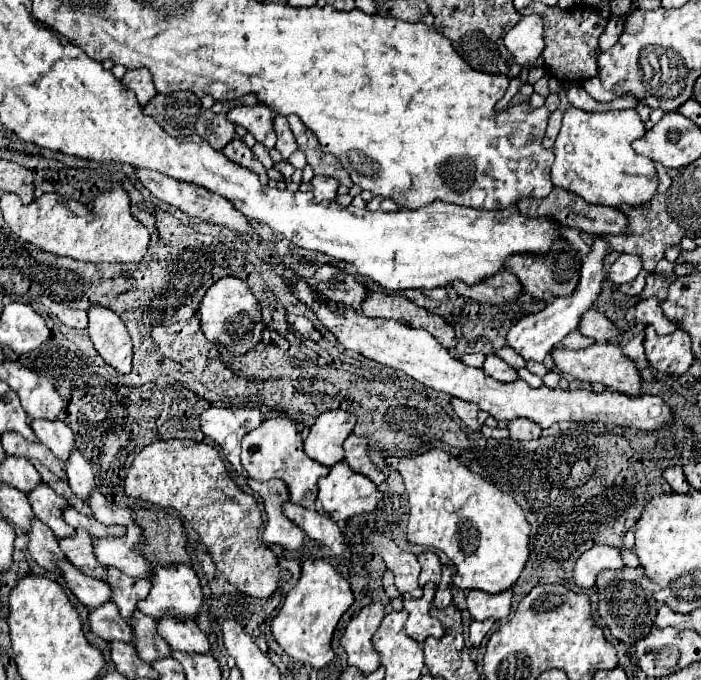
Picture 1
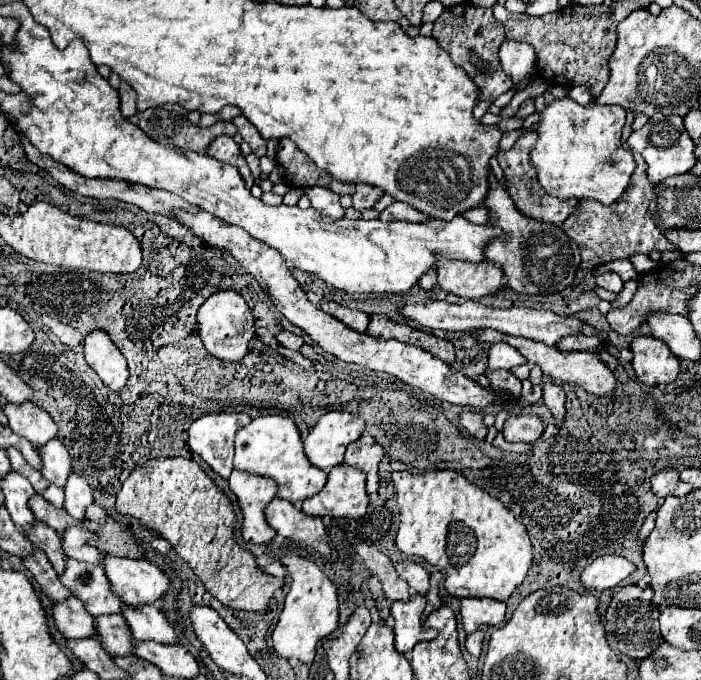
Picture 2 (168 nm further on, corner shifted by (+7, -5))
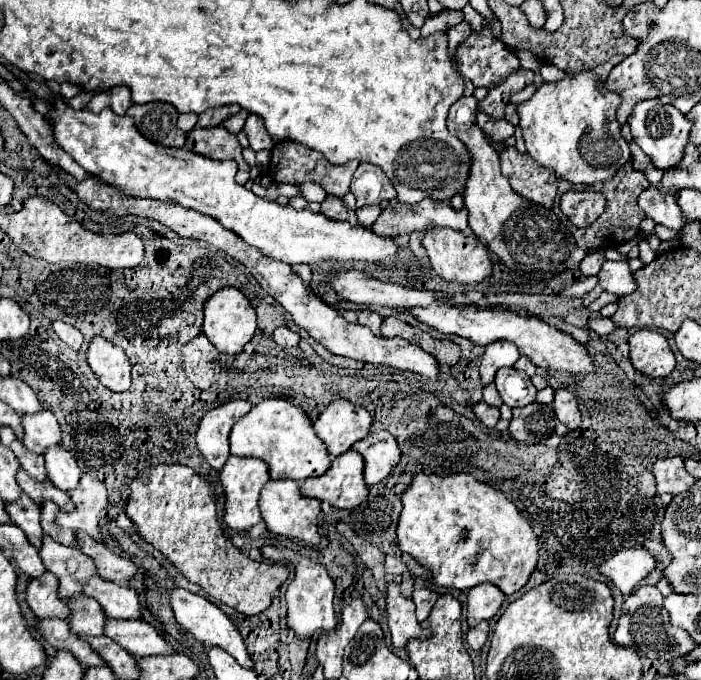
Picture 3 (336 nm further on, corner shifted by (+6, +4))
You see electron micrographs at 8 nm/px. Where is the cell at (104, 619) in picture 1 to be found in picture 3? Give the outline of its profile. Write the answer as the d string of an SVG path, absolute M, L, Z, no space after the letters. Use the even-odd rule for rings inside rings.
M44 573L28 583L28 605L38 619L68 619L72 615L68 603L58 595L58 581L52 573Z

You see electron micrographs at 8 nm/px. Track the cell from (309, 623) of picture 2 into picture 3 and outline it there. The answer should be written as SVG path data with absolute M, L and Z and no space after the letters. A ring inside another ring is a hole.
M266 545L262 547L262 555L272 561L292 561L296 567L296 575L288 587L286 601L288 601L288 615L286 615L286 625L296 633L298 639L310 639L316 631L332 631L338 621L334 613L334 581L330 579L328 571L324 565L310 561L308 557L298 555L290 547L276 547L276 545Z

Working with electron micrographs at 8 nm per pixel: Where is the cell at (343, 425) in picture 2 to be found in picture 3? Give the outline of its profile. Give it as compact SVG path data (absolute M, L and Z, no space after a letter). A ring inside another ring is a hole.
M338 399L320 413L314 421L314 431L326 445L328 455L338 457L368 435L370 423L372 417L364 407L354 405L348 399Z

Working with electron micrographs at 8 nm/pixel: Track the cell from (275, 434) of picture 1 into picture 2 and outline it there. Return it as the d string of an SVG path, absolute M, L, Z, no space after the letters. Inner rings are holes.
M279 414L259 416L235 434L233 466L243 472L273 478L277 482L277 496L293 504L303 502L305 498L317 494L327 482L327 474L307 460L295 422Z

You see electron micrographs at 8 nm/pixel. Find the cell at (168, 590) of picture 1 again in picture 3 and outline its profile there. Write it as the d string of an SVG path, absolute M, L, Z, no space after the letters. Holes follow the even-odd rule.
M76 531L76 537L78 537L80 551L94 559L94 563L98 567L98 575L102 579L118 583L118 585L128 585L136 577L138 567L134 565L134 561L130 561L128 557L122 557L122 555L110 551L104 543L94 541L84 531Z

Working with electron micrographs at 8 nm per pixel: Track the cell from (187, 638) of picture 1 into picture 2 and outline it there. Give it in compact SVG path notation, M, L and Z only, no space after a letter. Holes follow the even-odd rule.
M121 604L121 616L125 618L129 632L135 640L153 640L153 642L169 642L177 644L177 634L165 614L153 606L129 606Z

